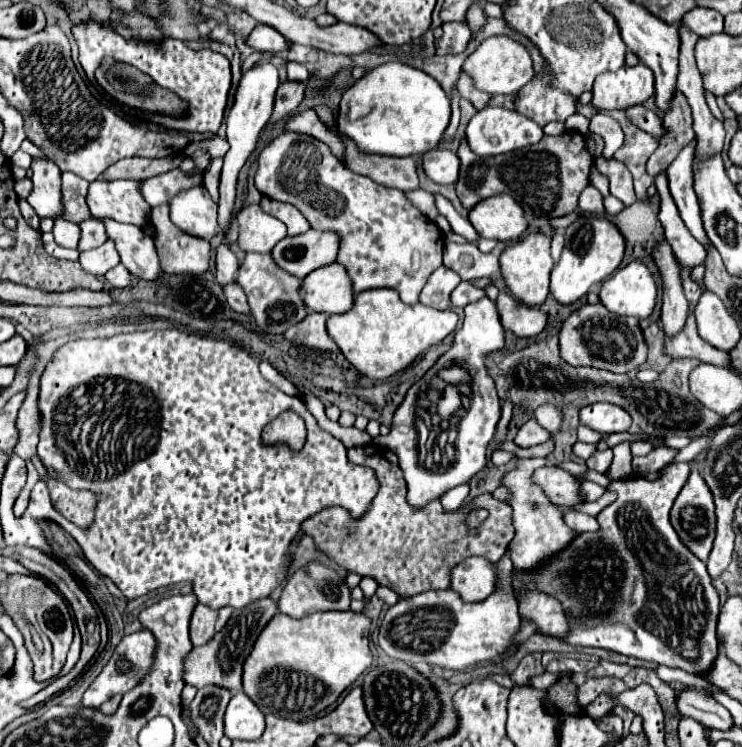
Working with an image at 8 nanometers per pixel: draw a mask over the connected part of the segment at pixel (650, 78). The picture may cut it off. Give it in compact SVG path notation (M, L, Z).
M622 66L616 72L604 72L594 82L592 106L598 110L614 110L636 106L654 96L654 74L648 66Z

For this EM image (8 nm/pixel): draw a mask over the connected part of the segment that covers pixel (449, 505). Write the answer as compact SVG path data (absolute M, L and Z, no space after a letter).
M468 484L456 486L456 488L452 488L452 492L446 492L446 494L440 498L444 512L454 512L454 510L458 510L458 508L462 506L464 498L468 496L468 492L470 492L470 486L468 486Z

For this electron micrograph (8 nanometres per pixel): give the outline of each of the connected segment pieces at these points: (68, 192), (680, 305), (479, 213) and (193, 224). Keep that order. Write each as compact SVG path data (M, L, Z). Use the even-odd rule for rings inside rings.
M62 172L62 196L66 206L66 218L72 222L82 222L90 218L90 208L86 204L86 192L90 182L72 174Z
M660 240L652 250L654 264L660 270L662 278L662 324L664 334L674 336L680 332L688 318L688 302L682 290L680 266L672 254L672 248L666 240Z
M496 194L480 200L470 212L468 220L480 234L490 240L516 240L528 228L522 206L508 194Z
M192 186L170 200L172 222L190 236L212 240L218 232L218 204L204 186Z

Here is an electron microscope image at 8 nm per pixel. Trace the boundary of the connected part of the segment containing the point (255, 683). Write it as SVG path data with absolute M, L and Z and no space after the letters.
M314 612L300 620L276 614L244 662L244 692L264 714L290 720L316 718L330 710L340 694L372 664L368 632L370 618L364 612Z

